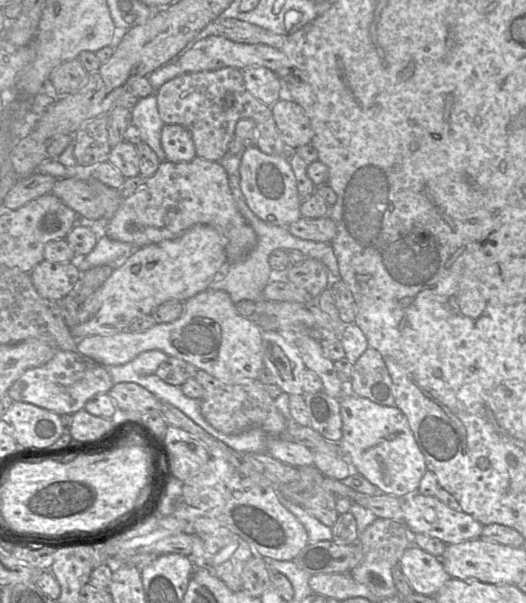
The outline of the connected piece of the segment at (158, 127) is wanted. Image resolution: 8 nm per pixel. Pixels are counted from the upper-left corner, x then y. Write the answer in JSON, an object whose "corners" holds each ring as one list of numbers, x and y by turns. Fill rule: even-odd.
{"corners":[[155,94,139,98,131,109,132,125,135,126,146,143,157,155,159,161,165,162,166,156,161,146,161,131,165,125,159,116]]}

